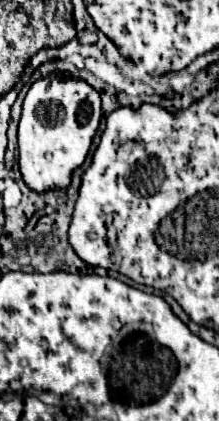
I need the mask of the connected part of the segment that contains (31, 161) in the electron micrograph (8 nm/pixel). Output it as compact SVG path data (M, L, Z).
M53 75L35 81L23 101L19 121L19 171L25 185L35 193L67 189L73 171L83 165L89 153L99 121L99 93L85 81L57 79Z

